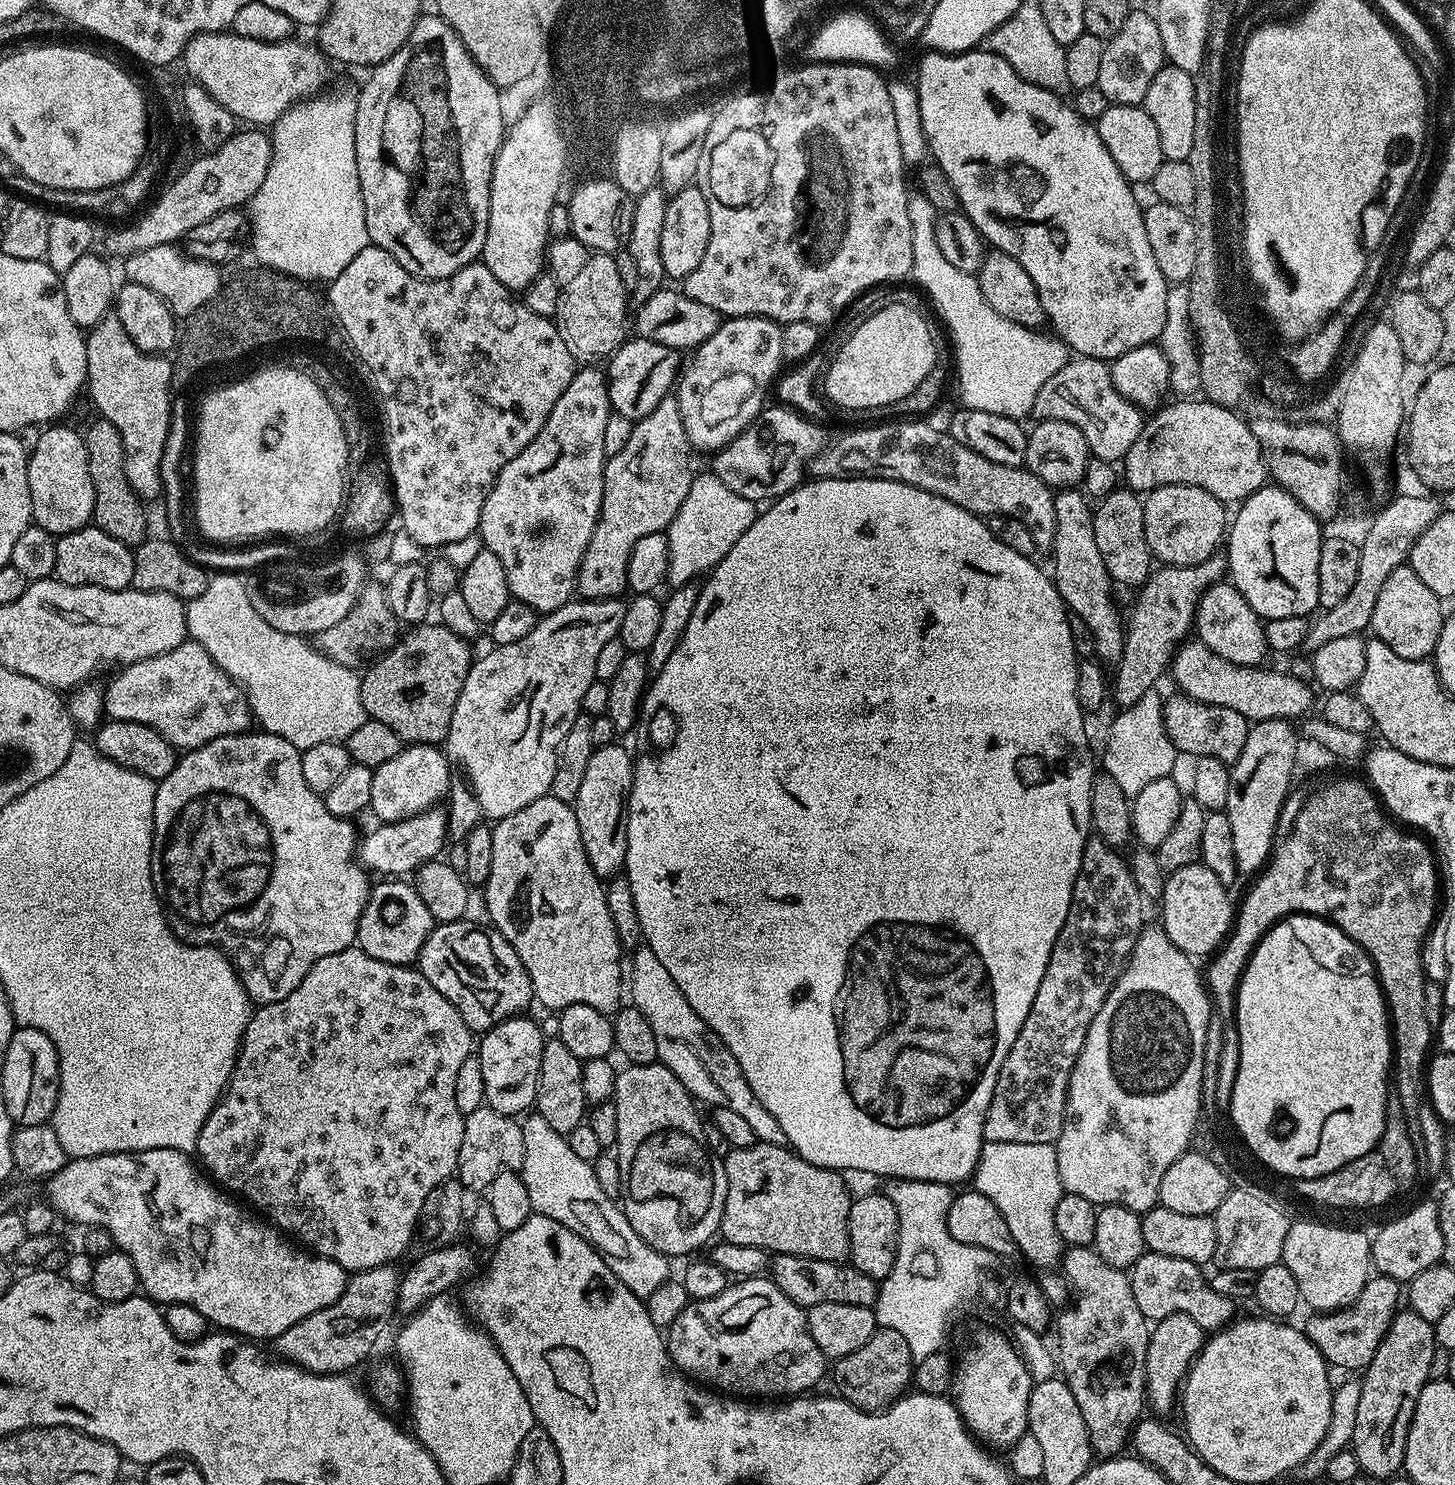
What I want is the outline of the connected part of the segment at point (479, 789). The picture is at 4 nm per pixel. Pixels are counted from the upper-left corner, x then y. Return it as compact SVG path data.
M620 598L602 600L571 600L563 604L558 610L545 613L530 633L526 634L521 641L512 642L507 646L495 645L486 656L473 661L471 670L467 672L462 690L459 692L458 702L455 703L454 714L451 715L450 730L444 743L444 753L448 760L449 770L449 795L448 803L448 828L447 837L454 842L463 841L472 828L483 824L494 824L497 820L509 817L510 814L522 810L531 802L547 795L552 788L554 770L559 764L559 748L573 725L574 718L581 713L581 700L586 689L595 683L595 663L598 660L599 651L604 645L614 640L620 632L622 619L625 613L625 601Z

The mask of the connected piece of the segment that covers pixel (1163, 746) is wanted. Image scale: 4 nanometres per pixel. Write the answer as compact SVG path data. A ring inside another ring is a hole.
M1153 690L1142 694L1138 702L1129 708L1120 708L1117 716L1113 718L1112 725L1108 728L1108 741L1104 744L1103 771L1118 782L1122 794L1128 797L1136 796L1149 782L1157 778L1166 778L1175 773L1178 753L1174 742L1166 734L1164 725L1164 701L1163 695Z

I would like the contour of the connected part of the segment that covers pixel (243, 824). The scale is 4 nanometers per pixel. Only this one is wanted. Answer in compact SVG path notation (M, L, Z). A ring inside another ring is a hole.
M263 730L239 732L233 736L214 738L197 748L187 749L177 759L174 770L170 770L170 774L166 774L166 778L159 781L156 785L156 797L154 798L154 834L152 835L152 881L156 887L156 893L160 895L160 903L164 906L164 911L168 917L168 924L177 938L186 941L188 944L206 944L220 949L236 968L236 973L240 976L240 981L246 990L249 1000L255 1002L257 1005L278 1002L282 998L286 998L286 994L290 994L290 990L294 990L294 986L298 986L298 982L302 982L302 978L310 970L310 966L314 966L314 962L318 962L318 958L326 958L330 954L338 954L342 950L346 950L356 944L358 922L360 921L362 910L368 901L370 891L370 883L368 884L368 879L370 879L369 873L354 859L358 852L358 835L356 836L355 823L352 820L343 820L334 814L330 814L330 810L326 810L321 793L310 790L310 786L306 786L306 778L302 775L302 758L300 754L301 749L290 746L290 742L286 742L286 738L278 738L274 734Z

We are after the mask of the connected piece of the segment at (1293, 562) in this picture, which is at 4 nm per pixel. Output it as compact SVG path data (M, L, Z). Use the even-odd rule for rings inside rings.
M1279 486L1260 488L1236 510L1236 517L1233 520L1231 517L1226 532L1230 583L1265 621L1315 613L1320 608L1318 550L1322 539L1321 521Z

